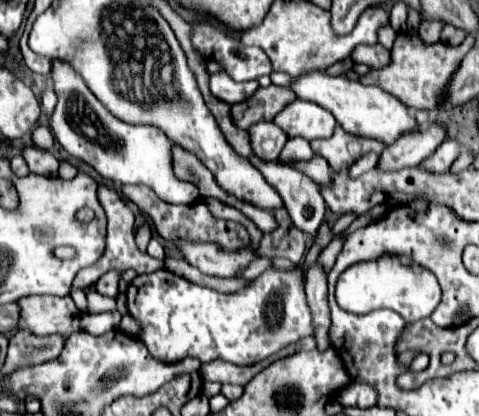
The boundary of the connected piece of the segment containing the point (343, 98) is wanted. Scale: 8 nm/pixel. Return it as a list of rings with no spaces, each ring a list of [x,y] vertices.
[[[313,70],[297,76],[289,88],[297,94],[297,98],[311,100],[329,110],[335,120],[351,134],[377,138],[385,144],[393,144],[399,134],[417,128],[409,108],[397,102],[397,98],[391,98],[391,94],[377,86],[363,86],[361,82],[351,82],[347,76],[329,76],[325,70]]]

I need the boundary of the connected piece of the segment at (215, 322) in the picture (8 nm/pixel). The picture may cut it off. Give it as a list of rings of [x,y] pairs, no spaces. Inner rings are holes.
[[[295,266],[293,270],[275,270],[275,268],[267,268],[259,278],[255,278],[253,282],[249,282],[245,288],[241,288],[239,292],[235,294],[223,294],[223,292],[217,292],[217,290],[209,290],[209,288],[201,288],[199,284],[193,284],[181,276],[175,276],[173,272],[169,270],[157,270],[157,272],[151,272],[151,274],[143,274],[143,276],[137,276],[129,288],[127,288],[127,308],[129,308],[129,314],[133,318],[137,318],[141,322],[141,334],[139,338],[145,342],[145,346],[149,348],[149,352],[163,360],[163,362],[177,362],[179,358],[187,358],[187,356],[195,356],[199,358],[201,362],[209,362],[209,360],[225,360],[225,362],[231,362],[231,364],[237,364],[237,366],[253,366],[261,360],[265,360],[267,356],[279,352],[281,348],[297,342],[299,338],[305,338],[305,336],[313,336],[315,328],[313,328],[313,314],[307,306],[307,300],[305,300],[305,288],[303,288],[303,272],[301,272],[301,266]]]

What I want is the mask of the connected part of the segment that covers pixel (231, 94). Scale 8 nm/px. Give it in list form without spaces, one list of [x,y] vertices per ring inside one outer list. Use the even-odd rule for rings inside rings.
[[[215,72],[211,74],[209,78],[209,88],[211,88],[211,94],[227,104],[237,104],[249,96],[255,94],[255,90],[259,88],[259,84],[253,80],[253,82],[233,82],[225,72]]]

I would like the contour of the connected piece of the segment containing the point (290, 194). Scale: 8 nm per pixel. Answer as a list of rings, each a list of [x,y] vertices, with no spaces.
[[[251,156],[249,162],[265,176],[267,182],[271,182],[279,190],[279,194],[283,198],[283,204],[285,204],[293,224],[299,230],[303,230],[311,238],[311,242],[315,242],[317,234],[319,234],[319,226],[321,226],[323,214],[325,214],[325,202],[323,202],[321,194],[317,194],[317,184],[309,176],[305,176],[305,174],[301,174],[301,172],[289,168],[289,166],[277,164],[277,162],[265,162],[265,160],[257,158],[257,156]]]

